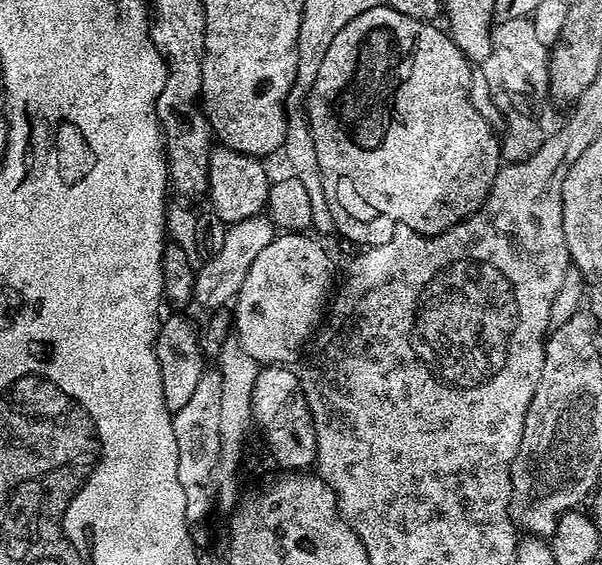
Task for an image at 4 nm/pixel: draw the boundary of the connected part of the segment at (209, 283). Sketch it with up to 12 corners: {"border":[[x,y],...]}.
{"border":[[265,214],[228,225],[195,272],[193,300],[213,311],[237,297],[276,236]]}

